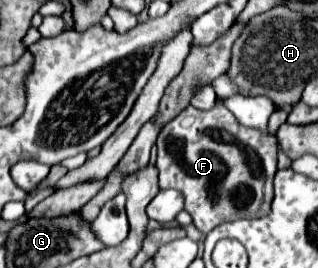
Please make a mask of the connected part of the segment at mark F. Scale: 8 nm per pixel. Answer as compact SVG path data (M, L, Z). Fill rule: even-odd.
M216 104L212 110L198 110L194 106L186 106L174 120L170 120L162 128L156 146L158 146L156 166L160 170L160 188L162 190L174 188L184 194L184 210L192 216L194 226L202 234L208 234L212 228L216 228L222 222L260 214L264 194L270 194L270 184L276 174L276 162L278 162L276 136L266 138L264 132L242 126L234 118L234 114L222 104Z

